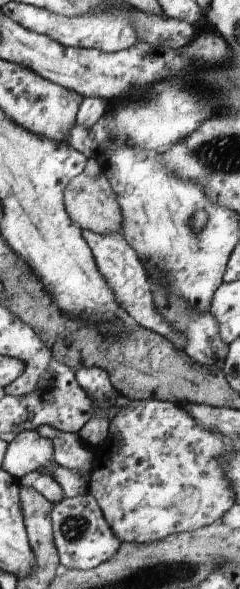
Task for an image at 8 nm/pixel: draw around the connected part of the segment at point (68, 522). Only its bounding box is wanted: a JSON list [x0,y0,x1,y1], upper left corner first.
[51,492,121,570]

